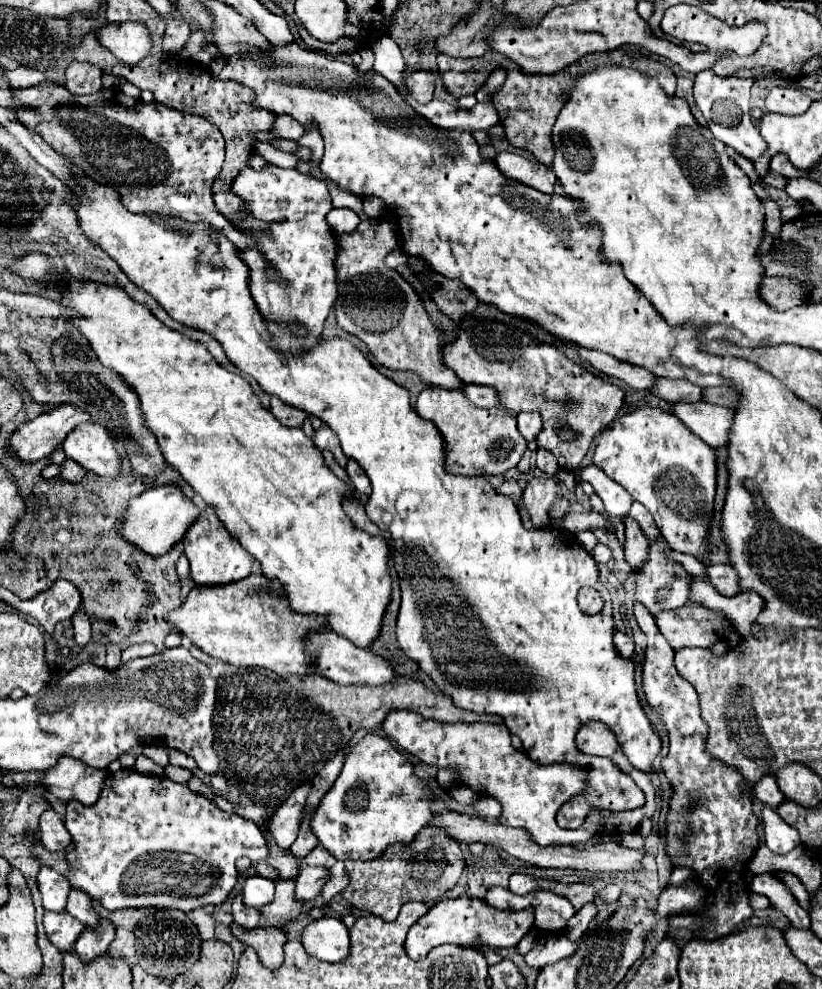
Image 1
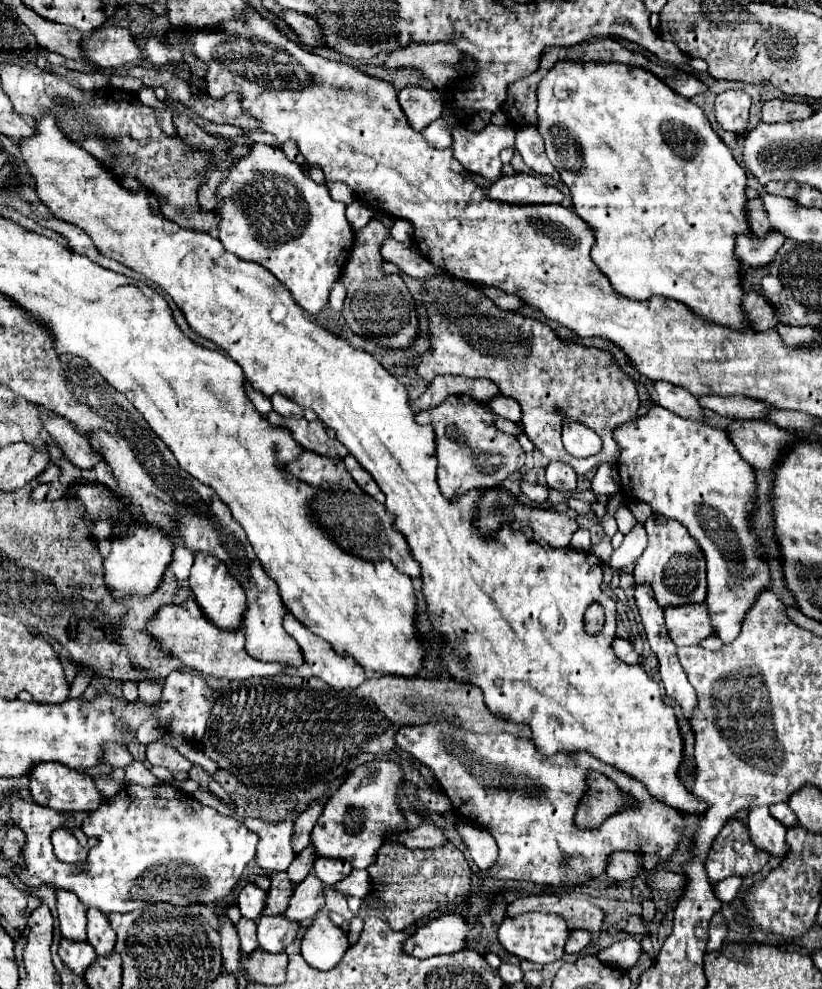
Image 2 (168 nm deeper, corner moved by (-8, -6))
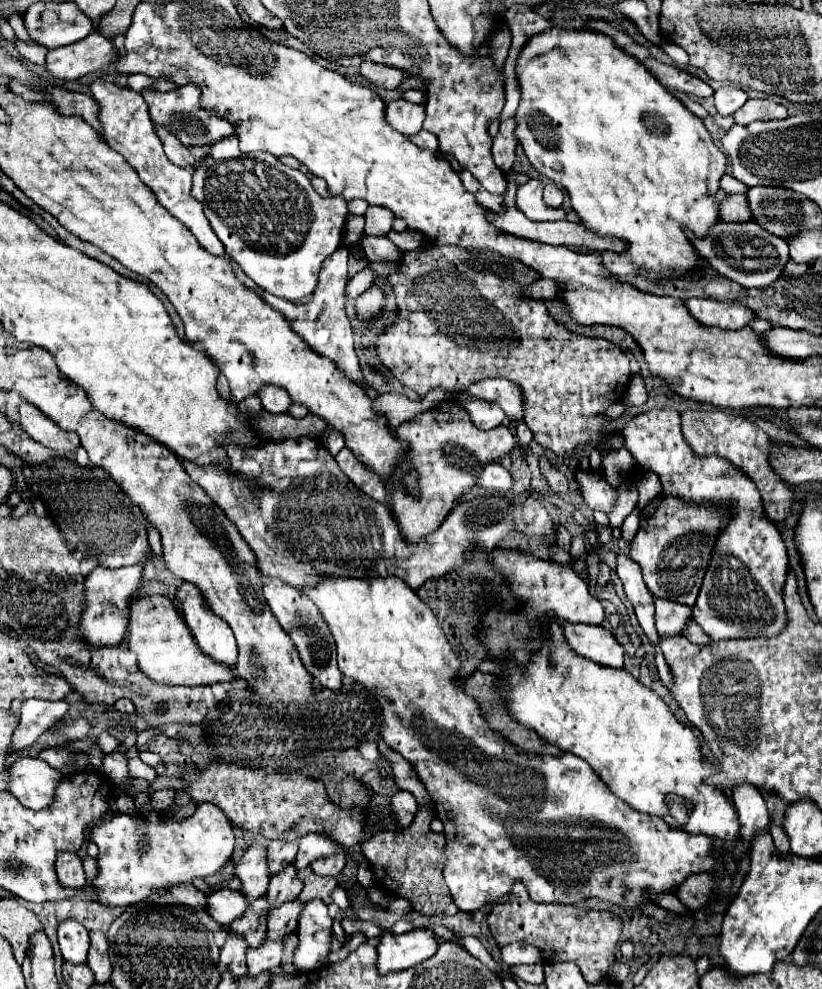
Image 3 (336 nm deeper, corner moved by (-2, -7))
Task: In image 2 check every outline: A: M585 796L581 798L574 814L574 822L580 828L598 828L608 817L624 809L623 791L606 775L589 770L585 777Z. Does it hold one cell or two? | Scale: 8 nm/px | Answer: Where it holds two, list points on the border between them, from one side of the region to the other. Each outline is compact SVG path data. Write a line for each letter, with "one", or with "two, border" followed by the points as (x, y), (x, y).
A: one

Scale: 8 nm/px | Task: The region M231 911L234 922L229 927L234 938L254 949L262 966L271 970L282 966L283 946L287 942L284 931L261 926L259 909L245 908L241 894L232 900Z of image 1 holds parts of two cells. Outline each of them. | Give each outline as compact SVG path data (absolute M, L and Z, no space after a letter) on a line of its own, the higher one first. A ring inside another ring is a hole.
M236 895L232 900L231 908L233 921L238 923L240 927L247 930L252 930L256 926L261 926L261 916L259 909L245 908L242 902L242 895Z
M230 923L230 932L234 938L247 948L252 948L262 966L275 970L284 960L283 946L287 942L282 929L256 926L252 930L243 929L238 923Z

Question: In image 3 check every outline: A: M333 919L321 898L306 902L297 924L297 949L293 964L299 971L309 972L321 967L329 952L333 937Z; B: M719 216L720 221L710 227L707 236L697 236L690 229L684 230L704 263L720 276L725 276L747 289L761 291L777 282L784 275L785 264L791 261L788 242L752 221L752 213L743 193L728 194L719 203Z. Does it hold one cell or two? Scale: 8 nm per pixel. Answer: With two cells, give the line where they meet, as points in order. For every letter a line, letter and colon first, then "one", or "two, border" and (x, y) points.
A: one
B: two, border (720, 220), (728, 222), (751, 220)

